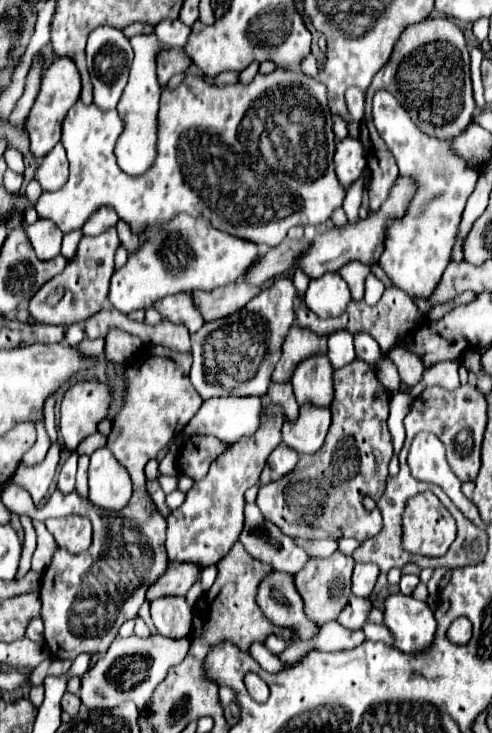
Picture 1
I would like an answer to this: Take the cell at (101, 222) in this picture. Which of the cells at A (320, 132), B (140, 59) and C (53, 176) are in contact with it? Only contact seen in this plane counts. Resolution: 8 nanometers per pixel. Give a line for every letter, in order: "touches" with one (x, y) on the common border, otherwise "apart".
A: touches (97, 210)
B: apart
C: apart

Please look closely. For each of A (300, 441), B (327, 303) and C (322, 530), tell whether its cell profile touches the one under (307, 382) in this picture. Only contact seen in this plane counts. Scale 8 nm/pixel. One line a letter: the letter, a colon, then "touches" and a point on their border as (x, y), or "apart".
A: touches (314, 404)
B: apart
C: touches (332, 387)

